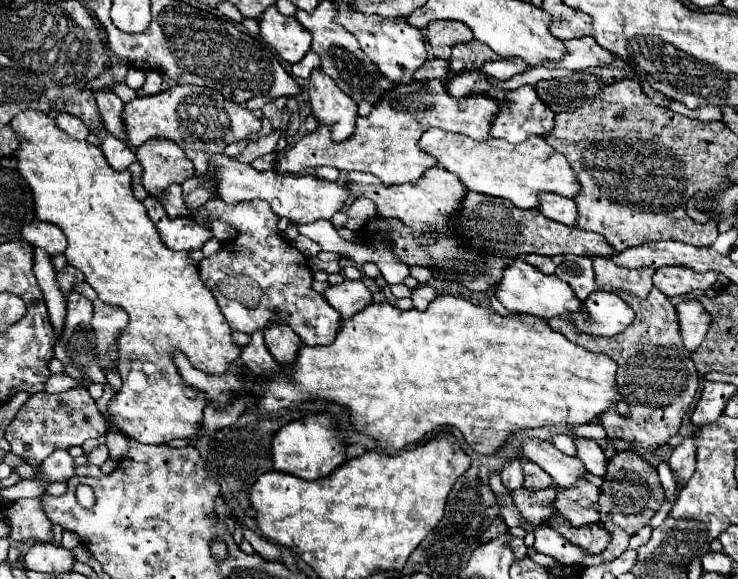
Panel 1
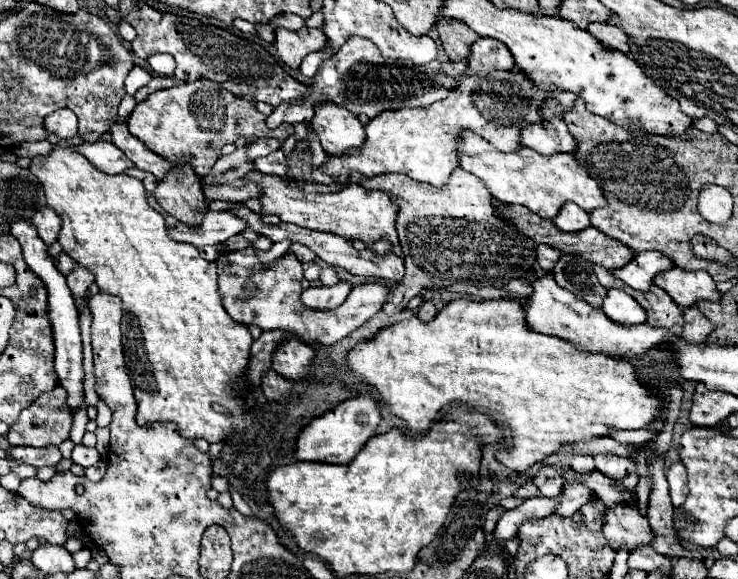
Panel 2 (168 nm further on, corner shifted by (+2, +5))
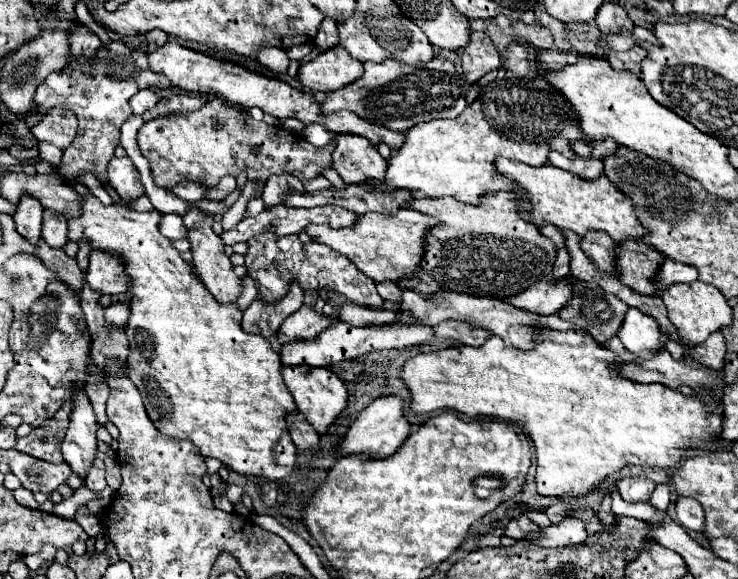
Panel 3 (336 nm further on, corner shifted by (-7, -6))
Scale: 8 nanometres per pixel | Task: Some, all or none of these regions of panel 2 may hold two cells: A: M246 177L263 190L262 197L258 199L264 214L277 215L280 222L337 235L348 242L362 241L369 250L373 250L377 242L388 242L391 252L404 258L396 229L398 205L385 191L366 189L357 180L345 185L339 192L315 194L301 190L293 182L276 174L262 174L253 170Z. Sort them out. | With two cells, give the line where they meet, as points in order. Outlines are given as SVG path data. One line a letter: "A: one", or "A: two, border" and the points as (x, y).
A: one

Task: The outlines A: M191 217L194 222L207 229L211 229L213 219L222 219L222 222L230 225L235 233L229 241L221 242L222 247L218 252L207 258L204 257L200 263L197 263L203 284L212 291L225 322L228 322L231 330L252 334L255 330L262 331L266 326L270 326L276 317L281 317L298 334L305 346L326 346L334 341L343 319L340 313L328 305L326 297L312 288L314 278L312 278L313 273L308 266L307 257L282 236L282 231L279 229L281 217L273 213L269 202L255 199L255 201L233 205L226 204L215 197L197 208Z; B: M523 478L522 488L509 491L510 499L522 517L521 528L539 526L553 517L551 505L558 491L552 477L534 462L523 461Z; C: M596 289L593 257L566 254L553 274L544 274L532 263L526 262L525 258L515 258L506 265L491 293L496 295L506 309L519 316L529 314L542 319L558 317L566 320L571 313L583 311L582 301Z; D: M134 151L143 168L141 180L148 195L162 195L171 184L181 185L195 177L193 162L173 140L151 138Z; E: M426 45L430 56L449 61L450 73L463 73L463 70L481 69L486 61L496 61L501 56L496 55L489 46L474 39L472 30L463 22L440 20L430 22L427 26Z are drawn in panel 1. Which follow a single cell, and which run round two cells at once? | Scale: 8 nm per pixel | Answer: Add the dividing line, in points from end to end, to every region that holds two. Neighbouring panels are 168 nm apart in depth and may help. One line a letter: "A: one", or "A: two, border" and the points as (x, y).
A: one
B: two, border (553, 486), (536, 490), (522, 487)
C: two, border (554, 273), (569, 286), (581, 301)
D: one
E: two, border (473, 39), (456, 43), (450, 49), (449, 60)

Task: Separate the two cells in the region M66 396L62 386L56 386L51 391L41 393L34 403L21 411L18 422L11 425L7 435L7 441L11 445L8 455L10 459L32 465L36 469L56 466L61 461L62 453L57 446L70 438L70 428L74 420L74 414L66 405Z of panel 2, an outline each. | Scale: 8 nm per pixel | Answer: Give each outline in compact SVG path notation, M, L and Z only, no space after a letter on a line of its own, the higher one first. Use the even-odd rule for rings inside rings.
M62 386L41 393L34 403L23 409L19 415L18 422L11 425L7 435L8 443L11 446L28 446L42 448L48 445L58 446L66 439L70 438L70 431L74 414L66 405L66 391Z
M48 445L42 448L34 448L28 446L11 446L10 459L26 465L32 465L36 469L46 466L56 466L62 459L62 453L57 446Z

